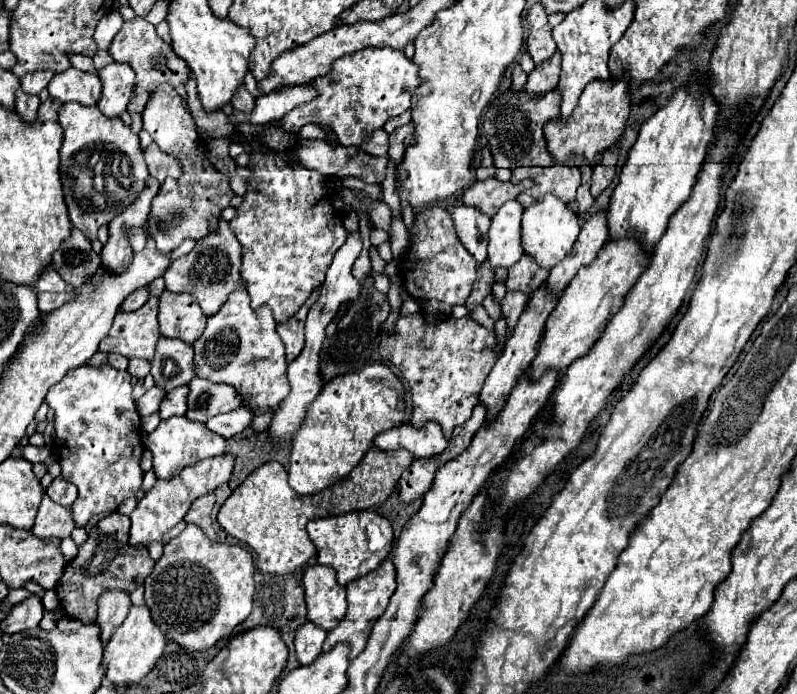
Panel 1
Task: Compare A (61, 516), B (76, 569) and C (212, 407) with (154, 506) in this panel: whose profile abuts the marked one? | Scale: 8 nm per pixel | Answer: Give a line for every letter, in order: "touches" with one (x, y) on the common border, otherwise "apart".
A: apart
B: touches (129, 535)
C: apart

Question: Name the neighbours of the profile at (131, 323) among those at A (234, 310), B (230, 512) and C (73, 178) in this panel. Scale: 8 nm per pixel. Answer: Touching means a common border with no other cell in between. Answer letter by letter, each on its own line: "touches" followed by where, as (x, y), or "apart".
A: apart
B: apart
C: apart

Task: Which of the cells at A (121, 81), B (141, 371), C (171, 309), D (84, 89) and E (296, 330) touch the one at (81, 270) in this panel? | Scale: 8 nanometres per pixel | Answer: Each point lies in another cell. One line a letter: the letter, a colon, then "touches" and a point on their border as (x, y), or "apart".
A: apart
B: apart
C: apart
D: apart
E: apart

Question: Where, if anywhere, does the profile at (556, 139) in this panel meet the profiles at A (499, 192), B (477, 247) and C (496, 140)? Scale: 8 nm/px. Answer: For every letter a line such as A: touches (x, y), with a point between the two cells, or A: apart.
A: apart
B: apart
C: touches (545, 139)

